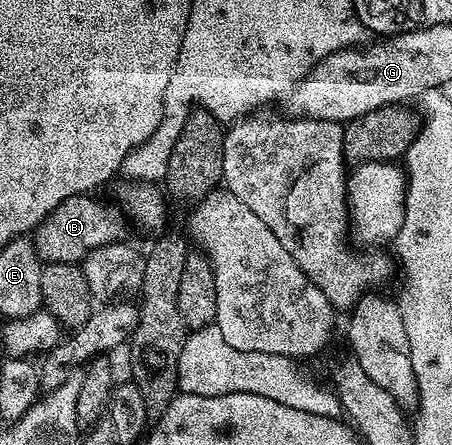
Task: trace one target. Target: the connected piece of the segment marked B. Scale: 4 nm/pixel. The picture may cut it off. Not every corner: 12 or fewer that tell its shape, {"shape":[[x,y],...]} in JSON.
{"shape":[[74,195],[33,232],[44,263],[128,238],[122,207]]}

